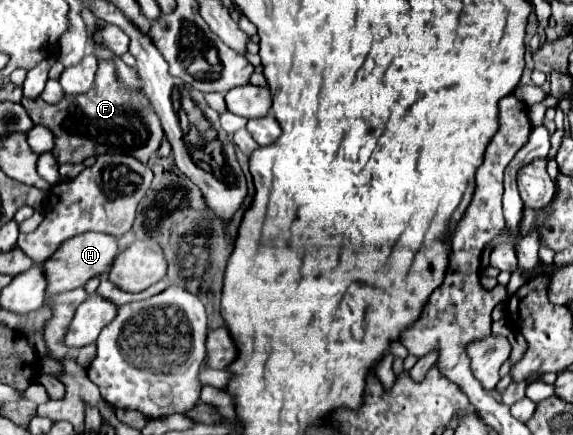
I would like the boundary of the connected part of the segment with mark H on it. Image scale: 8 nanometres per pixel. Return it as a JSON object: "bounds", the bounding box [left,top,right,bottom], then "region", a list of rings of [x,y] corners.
{"bounds":[40,232,118,294],"region":[[[86,232],[86,234],[66,240],[50,260],[40,264],[48,276],[46,294],[62,294],[74,288],[82,288],[90,278],[108,276],[116,256],[118,256],[118,240],[100,232]]]}

